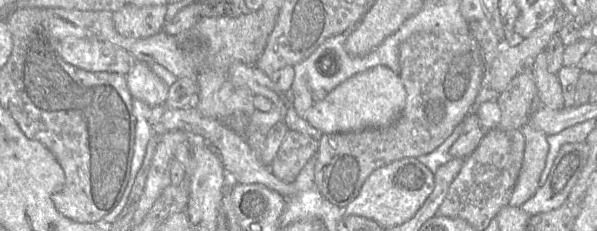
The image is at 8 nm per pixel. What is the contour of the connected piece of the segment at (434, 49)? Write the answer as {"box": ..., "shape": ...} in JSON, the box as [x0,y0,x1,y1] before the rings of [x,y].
{"box":[314,32,485,208],"shape":[[[418,32],[399,46],[399,77],[406,90],[406,104],[399,118],[385,128],[324,134],[319,140],[314,181],[321,195],[339,208],[345,208],[359,194],[365,180],[375,170],[404,158],[417,158],[433,152],[471,111],[484,85],[485,66],[479,44],[471,34]]]}

